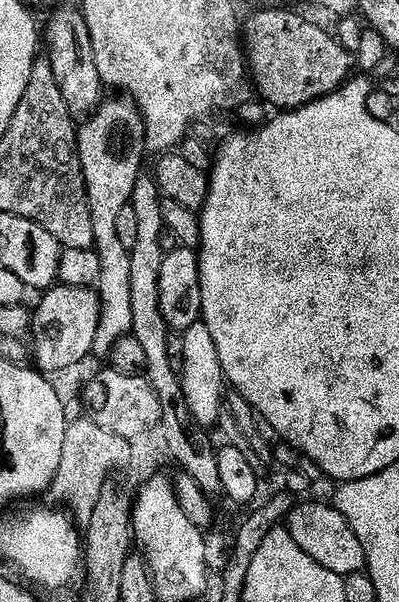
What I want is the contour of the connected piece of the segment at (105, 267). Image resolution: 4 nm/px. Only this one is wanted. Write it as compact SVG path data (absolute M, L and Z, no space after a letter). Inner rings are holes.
M114 95L111 101L110 98L103 100L98 111L78 125L78 154L92 211L93 249L100 255L100 279L96 292L102 298L103 306L102 322L96 331L95 358L109 358L116 343L132 333L132 259L130 250L120 243L116 222L120 211L134 200L134 188L140 176L138 168L142 165L145 149L146 120L132 97ZM122 132L126 132L127 139L134 145L126 145L123 149L114 145L118 133Z

